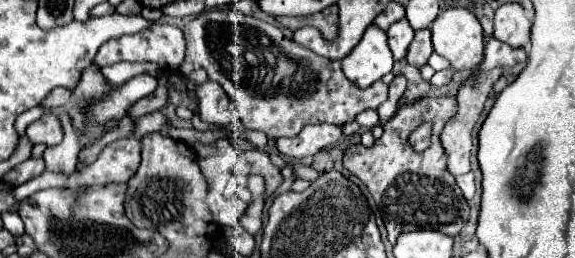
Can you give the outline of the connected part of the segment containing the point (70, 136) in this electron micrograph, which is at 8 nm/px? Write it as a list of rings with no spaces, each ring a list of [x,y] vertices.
[[[59,113],[59,119],[63,125],[65,137],[59,145],[47,149],[43,153],[43,159],[45,159],[47,171],[71,175],[71,173],[75,173],[75,163],[77,163],[77,155],[81,151],[81,141],[79,141],[75,129],[71,127],[71,121],[67,119],[67,113]]]

